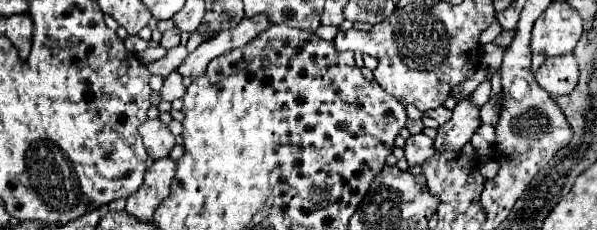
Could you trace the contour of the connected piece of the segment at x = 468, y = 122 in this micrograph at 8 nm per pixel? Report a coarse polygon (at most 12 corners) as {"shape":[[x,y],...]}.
{"shape":[[471,100],[453,108],[437,128],[435,152],[461,150],[481,126]]}

